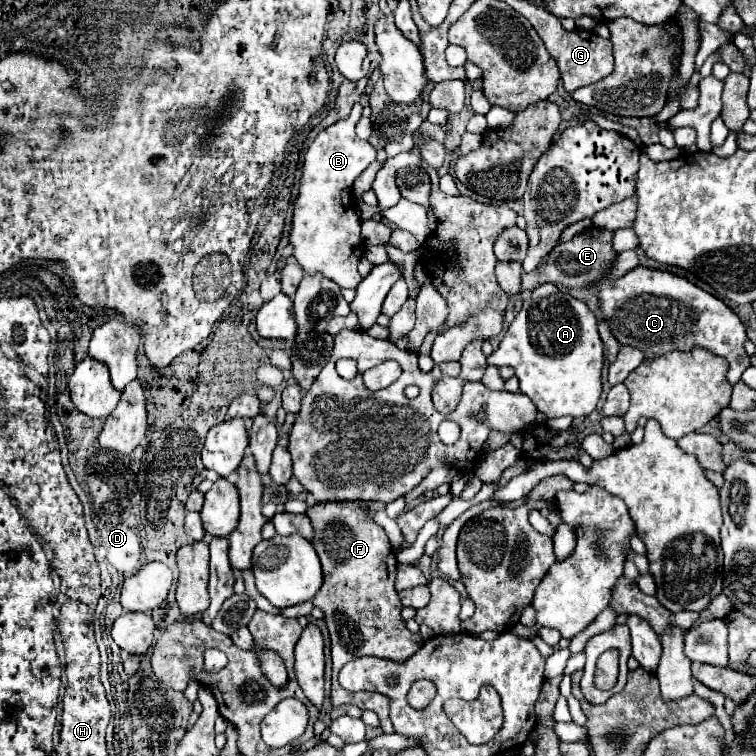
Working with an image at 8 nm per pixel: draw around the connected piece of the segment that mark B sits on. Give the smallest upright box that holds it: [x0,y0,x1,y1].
[290,104,376,288]

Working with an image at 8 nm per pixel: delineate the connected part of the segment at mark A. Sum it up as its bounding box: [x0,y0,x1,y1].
[488,284,604,418]

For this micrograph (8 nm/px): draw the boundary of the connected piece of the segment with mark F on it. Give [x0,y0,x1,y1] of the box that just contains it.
[306,500,424,734]

